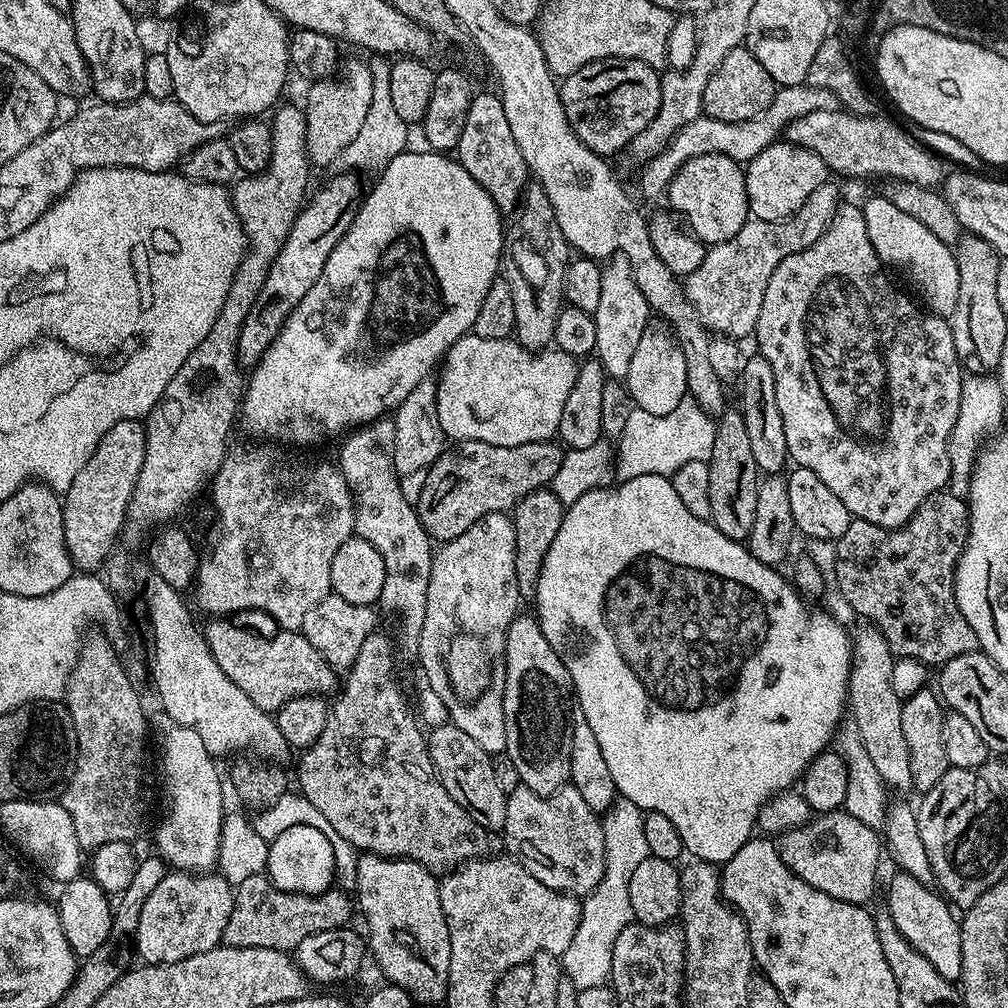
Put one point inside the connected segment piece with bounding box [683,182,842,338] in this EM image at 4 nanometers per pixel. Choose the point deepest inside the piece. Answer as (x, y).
(727, 290)

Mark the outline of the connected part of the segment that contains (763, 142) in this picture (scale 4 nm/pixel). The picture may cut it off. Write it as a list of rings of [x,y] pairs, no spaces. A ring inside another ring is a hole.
[[[807,82],[795,84],[789,88],[777,87],[774,98],[766,110],[762,110],[754,118],[746,122],[722,122],[718,118],[710,118],[701,114],[699,118],[690,122],[676,136],[658,156],[651,157],[648,164],[640,172],[640,188],[648,196],[663,197],[668,190],[669,182],[674,174],[687,160],[702,154],[726,154],[730,158],[747,162],[753,160],[766,146],[777,143],[776,136],[785,131],[788,125],[806,114],[814,114],[814,110],[837,110],[838,101],[829,89],[816,88]]]

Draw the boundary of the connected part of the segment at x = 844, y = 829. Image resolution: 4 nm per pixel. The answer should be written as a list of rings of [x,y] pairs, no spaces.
[[[837,810],[817,815],[808,823],[779,837],[778,847],[782,862],[802,882],[810,882],[814,890],[830,894],[842,902],[861,906],[876,892],[876,875],[880,872],[882,840],[877,829],[858,822],[848,812]]]

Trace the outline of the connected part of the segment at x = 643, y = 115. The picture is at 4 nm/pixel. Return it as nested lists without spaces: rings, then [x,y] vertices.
[[[630,58],[595,60],[563,77],[559,81],[562,107],[574,134],[602,157],[612,158],[615,152],[625,151],[658,114],[660,78],[657,69]]]

